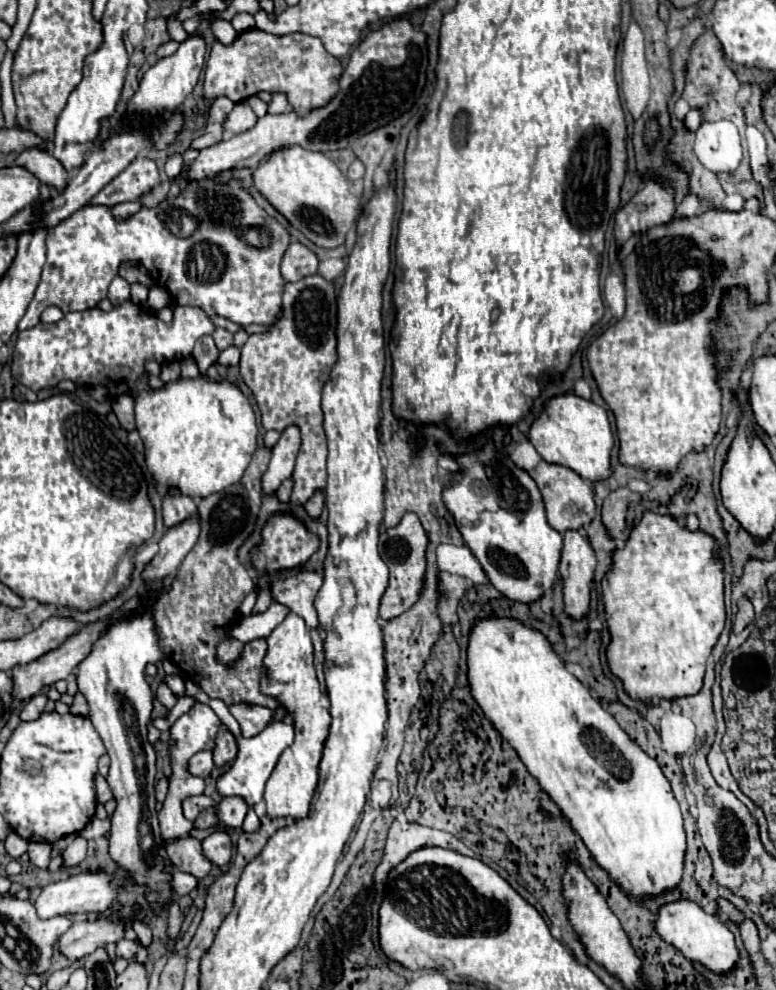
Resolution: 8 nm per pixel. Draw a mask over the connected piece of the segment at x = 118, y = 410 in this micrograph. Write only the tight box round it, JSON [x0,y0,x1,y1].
[112,395,136,433]

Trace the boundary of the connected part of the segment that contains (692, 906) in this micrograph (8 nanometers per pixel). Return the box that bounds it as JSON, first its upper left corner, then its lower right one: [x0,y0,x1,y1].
[656,899,738,973]

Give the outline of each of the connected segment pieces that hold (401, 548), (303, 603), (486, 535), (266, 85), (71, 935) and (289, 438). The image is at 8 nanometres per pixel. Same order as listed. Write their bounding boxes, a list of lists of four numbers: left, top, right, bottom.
[[380,513,426,621],[270,571,322,627],[442,439,562,603],[204,29,342,115],[60,919,126,959],[262,427,300,495]]

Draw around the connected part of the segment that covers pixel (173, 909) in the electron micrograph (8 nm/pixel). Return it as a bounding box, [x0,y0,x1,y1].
[166,903,180,939]

